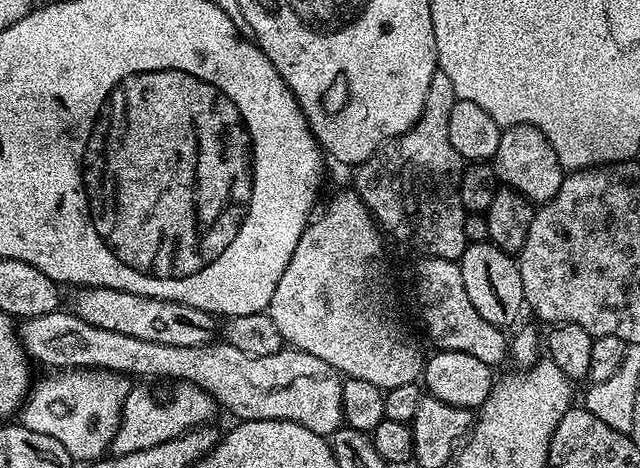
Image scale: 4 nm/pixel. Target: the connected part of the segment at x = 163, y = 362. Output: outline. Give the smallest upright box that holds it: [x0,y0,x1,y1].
[18,309,344,437]

